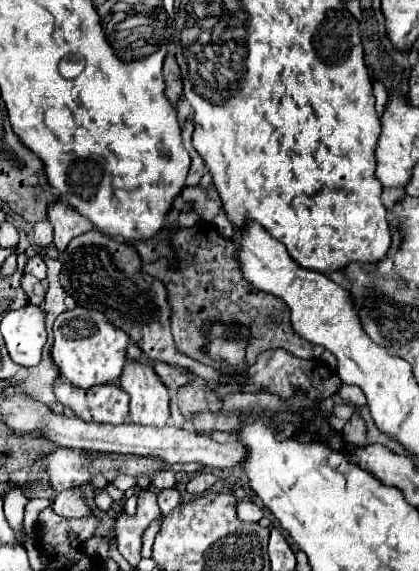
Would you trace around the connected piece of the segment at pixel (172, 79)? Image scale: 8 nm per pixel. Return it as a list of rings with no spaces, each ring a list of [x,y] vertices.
[[[168,53],[164,59],[164,79],[166,79],[166,97],[172,103],[178,103],[182,95],[182,77],[180,77],[180,67],[174,59],[174,53]]]

